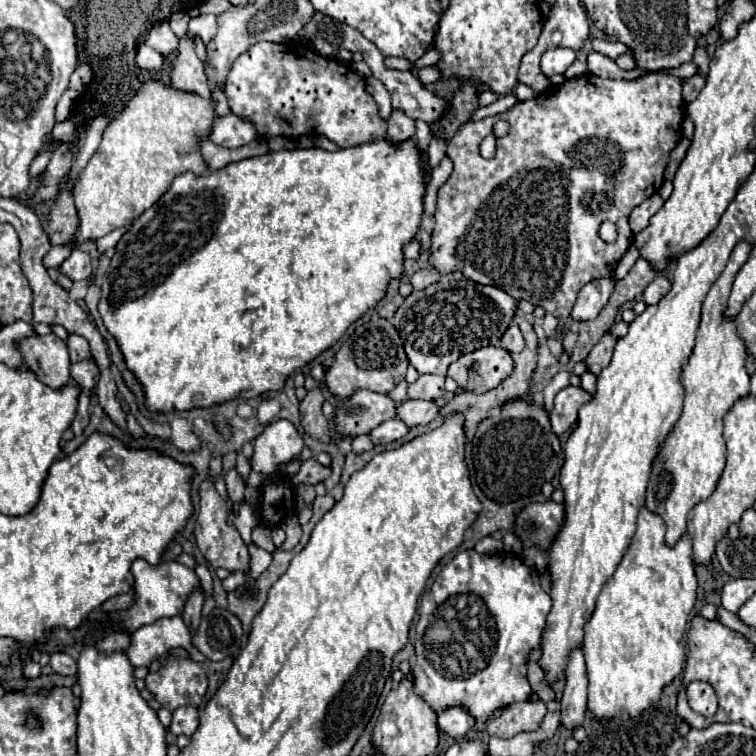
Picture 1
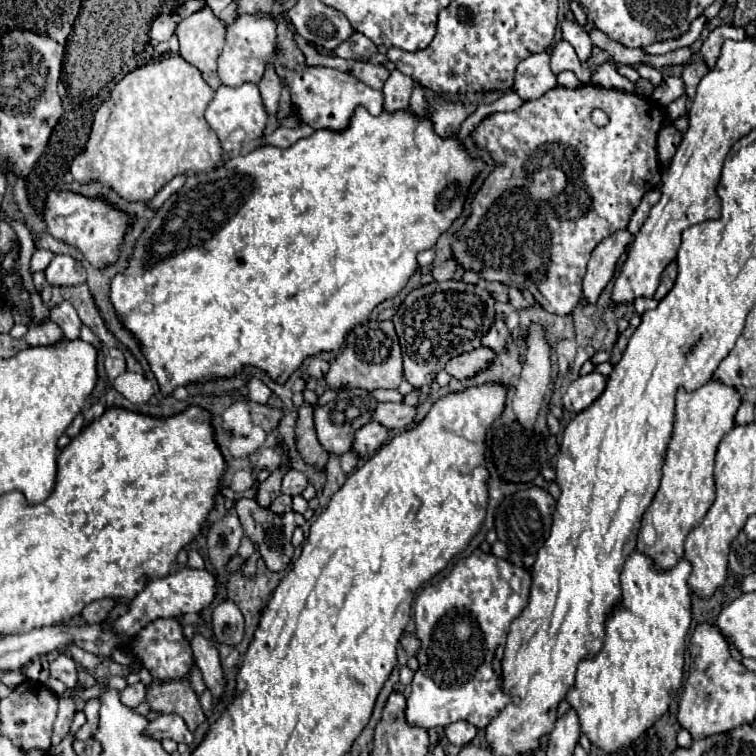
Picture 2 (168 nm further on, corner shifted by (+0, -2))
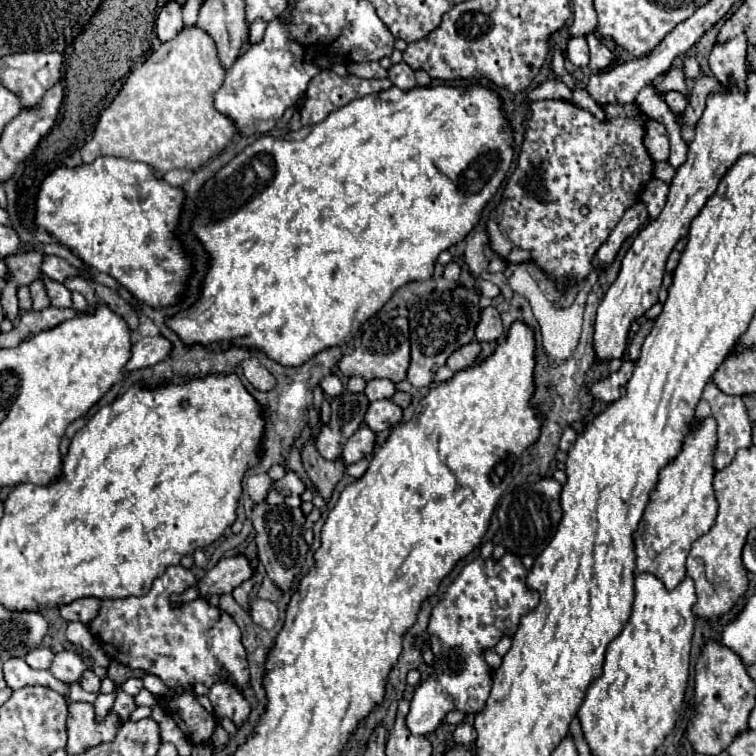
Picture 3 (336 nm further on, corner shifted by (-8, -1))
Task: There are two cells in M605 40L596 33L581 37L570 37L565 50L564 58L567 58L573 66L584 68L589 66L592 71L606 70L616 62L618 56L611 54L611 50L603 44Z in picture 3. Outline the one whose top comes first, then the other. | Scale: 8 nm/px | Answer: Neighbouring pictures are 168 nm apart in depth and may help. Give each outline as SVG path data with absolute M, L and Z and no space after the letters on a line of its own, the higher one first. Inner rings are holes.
M596 33L587 34L584 38L587 39L587 45L590 50L588 66L592 71L606 70L608 66L616 62L618 56L615 57L611 54L611 50L603 44L605 42L603 38L600 38Z
M570 37L567 43L564 58L567 58L573 66L584 68L590 62L590 50L587 45L587 39L581 37Z

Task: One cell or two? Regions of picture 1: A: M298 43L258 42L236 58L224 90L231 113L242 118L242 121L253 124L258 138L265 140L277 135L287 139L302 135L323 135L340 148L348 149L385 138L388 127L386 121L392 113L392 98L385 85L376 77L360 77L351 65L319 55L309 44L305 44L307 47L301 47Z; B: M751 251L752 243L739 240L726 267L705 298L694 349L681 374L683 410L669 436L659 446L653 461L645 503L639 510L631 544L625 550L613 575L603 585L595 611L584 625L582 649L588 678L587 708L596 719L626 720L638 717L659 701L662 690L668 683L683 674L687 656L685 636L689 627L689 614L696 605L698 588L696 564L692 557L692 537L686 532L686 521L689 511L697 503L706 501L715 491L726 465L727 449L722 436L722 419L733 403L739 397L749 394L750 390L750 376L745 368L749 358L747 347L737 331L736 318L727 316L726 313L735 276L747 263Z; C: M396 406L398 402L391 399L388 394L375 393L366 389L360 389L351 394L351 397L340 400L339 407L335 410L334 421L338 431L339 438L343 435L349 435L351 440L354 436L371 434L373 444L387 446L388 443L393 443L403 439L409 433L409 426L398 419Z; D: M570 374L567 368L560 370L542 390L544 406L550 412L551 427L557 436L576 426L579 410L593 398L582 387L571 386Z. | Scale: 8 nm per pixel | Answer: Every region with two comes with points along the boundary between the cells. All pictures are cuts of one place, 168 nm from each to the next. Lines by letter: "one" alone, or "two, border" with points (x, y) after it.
A: two, border (364, 78), (364, 87), (376, 105), (377, 114), (385, 122)
B: two, border (644, 504), (662, 519), (665, 525), (664, 540), (668, 544), (674, 544), (686, 532)
C: two, border (397, 418), (384, 420), (370, 433)
D: two, border (569, 385), (565, 386), (553, 398), (550, 411)

